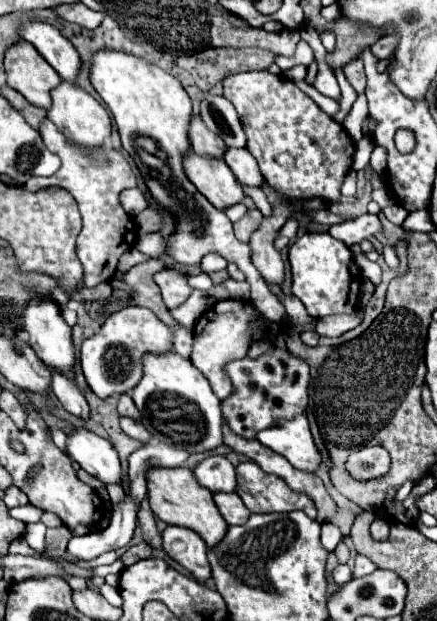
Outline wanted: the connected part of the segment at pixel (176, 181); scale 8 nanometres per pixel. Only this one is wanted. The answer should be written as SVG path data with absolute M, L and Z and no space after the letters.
M102 50L94 54L90 82L112 112L122 146L134 158L142 178L146 180L150 196L176 220L176 232L166 238L162 254L184 266L200 264L200 260L210 252L224 256L244 272L251 288L249 300L262 312L262 316L286 326L290 322L286 308L254 268L250 260L250 246L236 240L228 216L198 194L198 188L184 176L182 158L190 152L188 126L192 120L192 102L182 84L158 66L116 50Z

